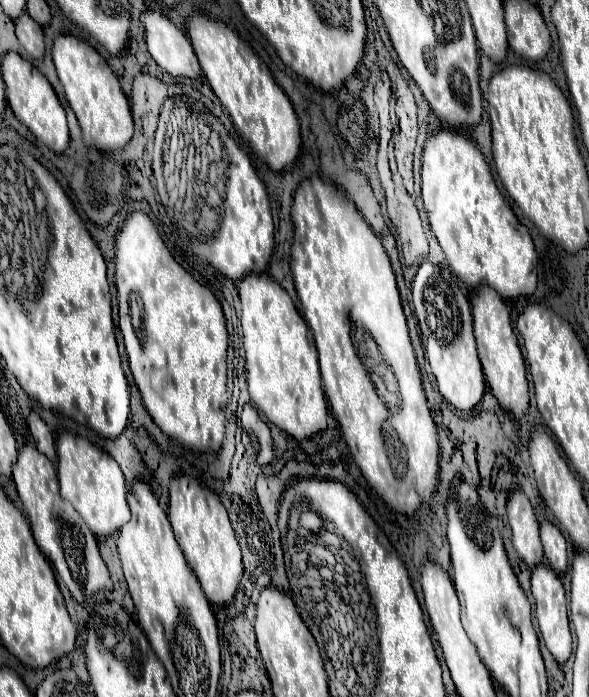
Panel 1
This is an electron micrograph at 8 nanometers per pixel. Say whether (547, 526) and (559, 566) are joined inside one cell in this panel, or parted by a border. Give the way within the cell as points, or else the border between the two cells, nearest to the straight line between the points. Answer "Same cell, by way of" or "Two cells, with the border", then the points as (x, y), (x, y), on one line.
Same cell, by way of (555, 550), (561, 561)

